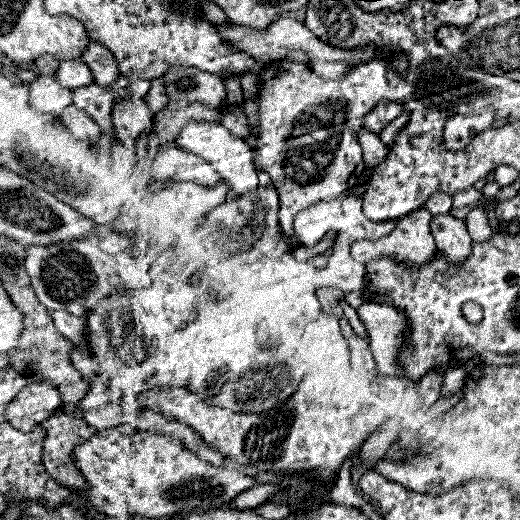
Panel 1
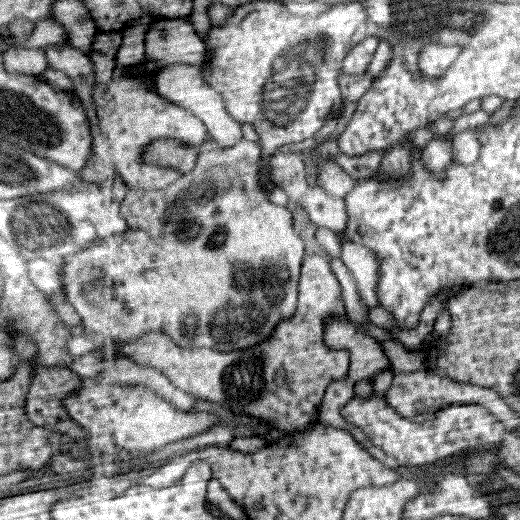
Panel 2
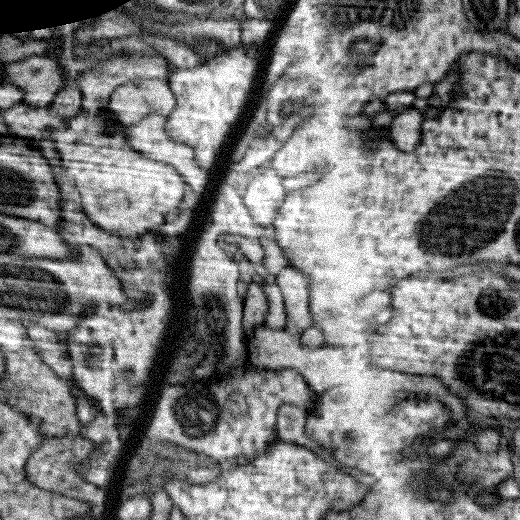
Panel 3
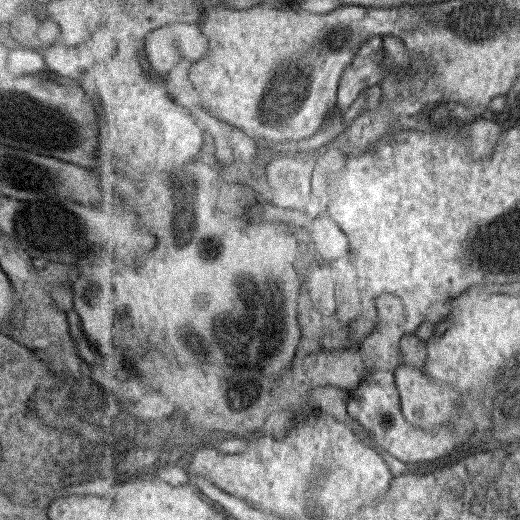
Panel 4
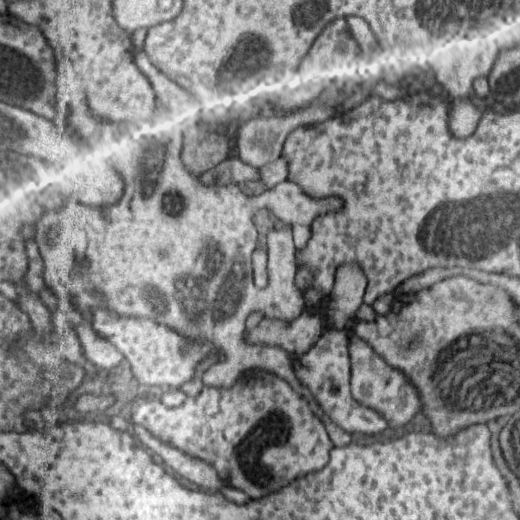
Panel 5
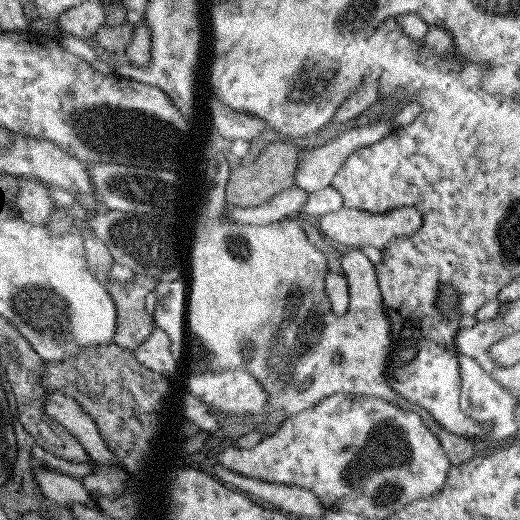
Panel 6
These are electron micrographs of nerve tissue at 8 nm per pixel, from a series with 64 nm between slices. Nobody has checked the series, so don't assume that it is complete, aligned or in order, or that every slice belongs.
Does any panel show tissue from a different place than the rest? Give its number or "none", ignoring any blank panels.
none

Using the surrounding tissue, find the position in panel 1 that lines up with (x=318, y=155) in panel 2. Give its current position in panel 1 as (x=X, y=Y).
(x=335, y=215)

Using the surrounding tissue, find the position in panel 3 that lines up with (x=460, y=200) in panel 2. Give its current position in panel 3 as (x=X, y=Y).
(x=397, y=190)

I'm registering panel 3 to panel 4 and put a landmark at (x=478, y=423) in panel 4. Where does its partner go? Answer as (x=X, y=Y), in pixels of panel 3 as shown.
(x=437, y=411)

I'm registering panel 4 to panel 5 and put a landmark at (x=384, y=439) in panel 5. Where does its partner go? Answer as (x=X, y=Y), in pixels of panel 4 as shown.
(x=442, y=464)

